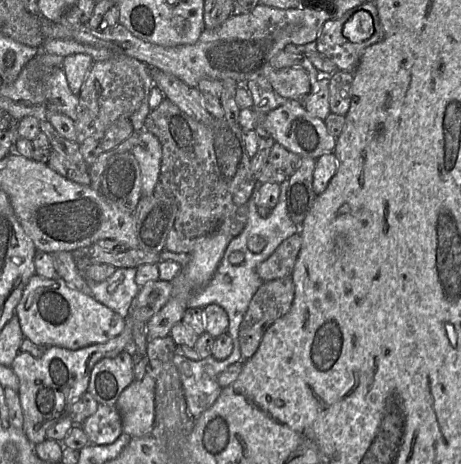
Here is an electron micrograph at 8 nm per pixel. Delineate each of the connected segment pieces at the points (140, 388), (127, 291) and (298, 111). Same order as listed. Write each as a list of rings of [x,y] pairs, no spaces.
[[[149,364],[143,379],[134,380],[121,392],[116,407],[122,419],[122,433],[131,437],[139,437],[153,428],[155,421],[155,378],[153,372],[149,370]]]
[[[117,268],[106,280],[96,282],[89,278],[85,271],[80,272],[93,297],[126,318],[133,298],[138,294],[140,287],[135,282],[136,268]]]
[[[288,102],[271,110],[263,117],[263,126],[276,143],[300,157],[317,159],[332,153],[336,145],[336,138],[328,132],[324,120],[312,116],[302,102]]]

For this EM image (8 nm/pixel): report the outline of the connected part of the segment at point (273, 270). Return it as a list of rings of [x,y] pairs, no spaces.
[[[293,234],[285,239],[278,248],[257,268],[261,279],[266,282],[292,275],[302,244],[301,235]]]

